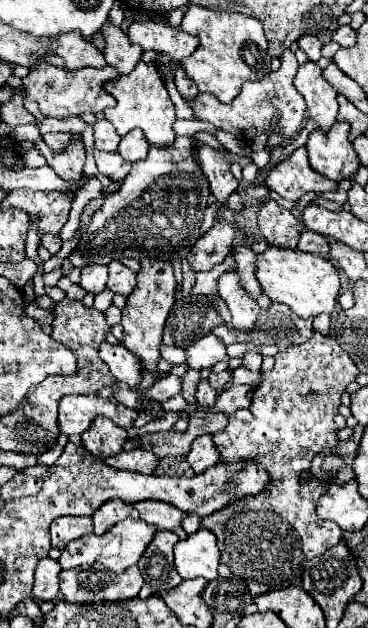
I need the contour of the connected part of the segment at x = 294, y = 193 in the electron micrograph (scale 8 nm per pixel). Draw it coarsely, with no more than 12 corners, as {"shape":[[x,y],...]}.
{"shape":[[305,147],[277,163],[267,187],[287,201],[305,193],[335,191],[337,183],[315,173]]}

